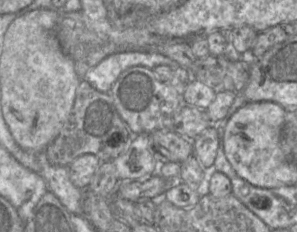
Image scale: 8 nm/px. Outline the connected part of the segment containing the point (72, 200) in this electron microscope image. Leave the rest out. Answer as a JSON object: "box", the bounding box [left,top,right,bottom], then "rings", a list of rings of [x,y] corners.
{"box":[37,150,84,215],"rings":[[[46,150],[37,154],[41,172],[48,190],[65,206],[70,214],[83,215],[81,198],[84,190],[76,187],[70,180],[69,167],[54,166],[47,159]]]}

